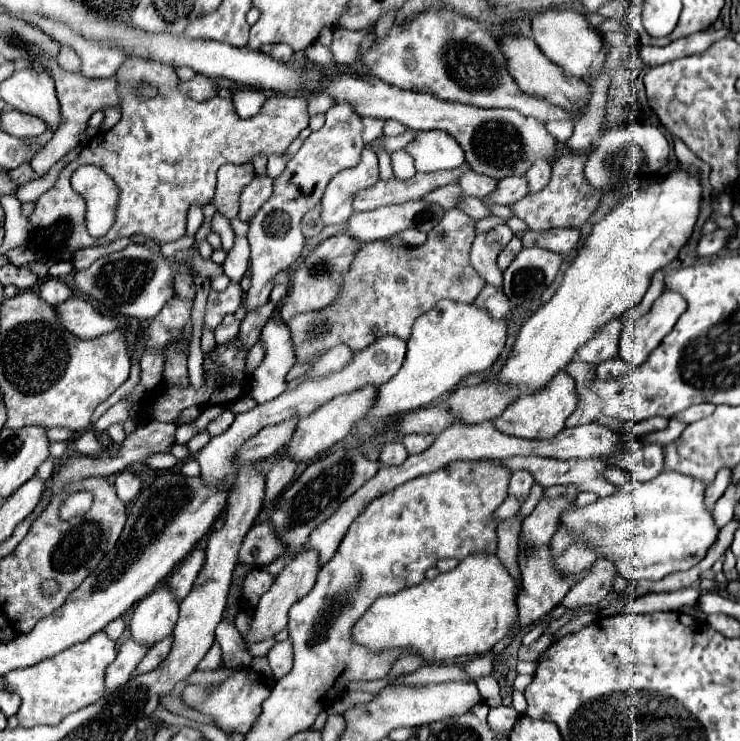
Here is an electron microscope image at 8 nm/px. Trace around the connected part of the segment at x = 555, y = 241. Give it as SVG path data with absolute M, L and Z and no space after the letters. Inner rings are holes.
M549 229L549 231L525 231L523 247L543 247L555 253L569 253L579 243L579 229Z

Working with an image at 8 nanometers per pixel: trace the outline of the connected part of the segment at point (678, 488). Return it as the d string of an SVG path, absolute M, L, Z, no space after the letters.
M663 471L651 481L629 479L615 495L597 499L595 503L577 509L571 507L561 525L589 539L599 557L611 559L629 583L643 579L659 581L675 571L695 567L717 541L713 511L705 505L707 485L695 477Z

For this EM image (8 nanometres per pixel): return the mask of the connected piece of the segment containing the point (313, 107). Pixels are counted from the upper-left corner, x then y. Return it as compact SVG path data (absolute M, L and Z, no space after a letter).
M319 91L317 95L309 97L309 115L317 115L317 113L325 113L329 107L333 107L335 101L331 101L331 95Z

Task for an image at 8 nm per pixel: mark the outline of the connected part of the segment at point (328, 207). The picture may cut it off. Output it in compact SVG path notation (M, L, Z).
M365 145L357 167L343 169L327 185L327 191L321 199L323 223L337 225L337 223L347 221L353 215L351 203L353 203L355 195L377 183L377 179L379 179L377 171L379 171L377 155L373 153L373 149L369 145Z

